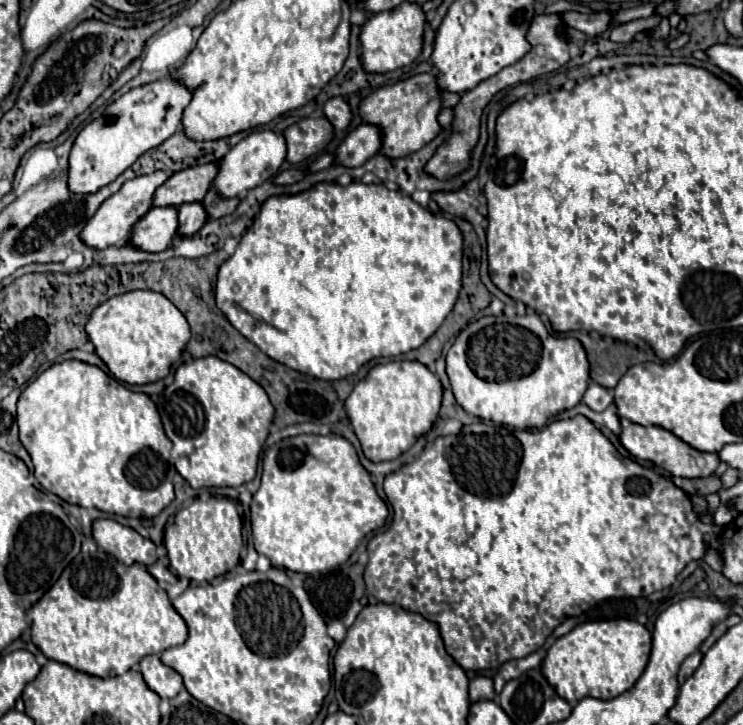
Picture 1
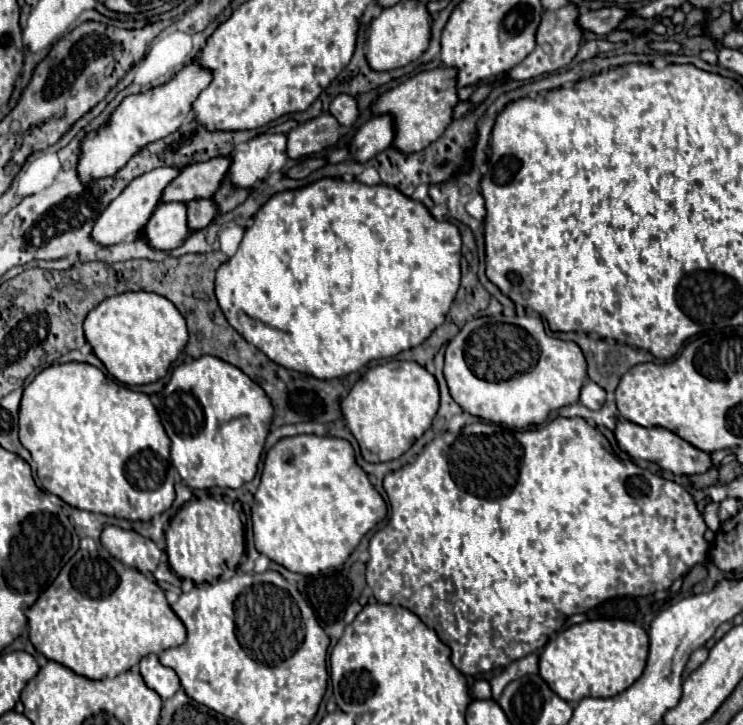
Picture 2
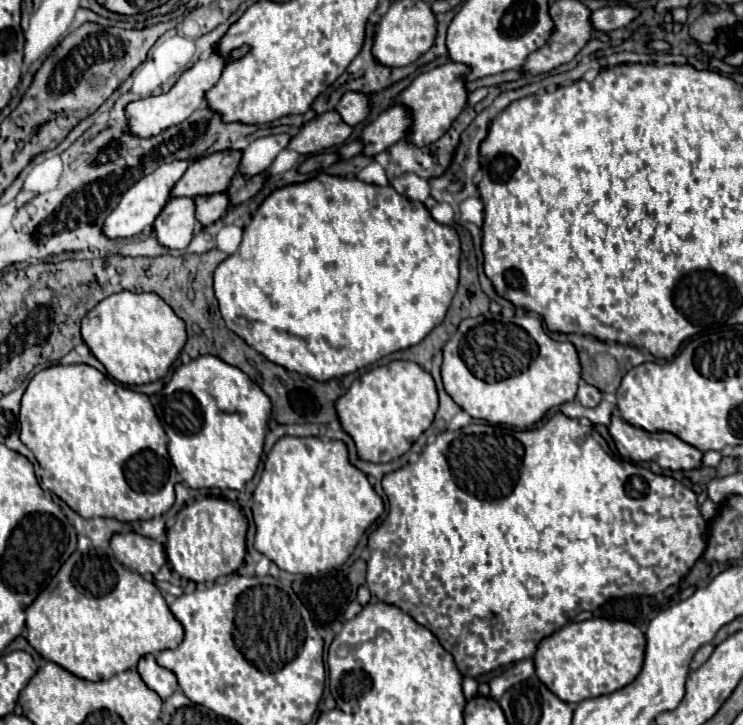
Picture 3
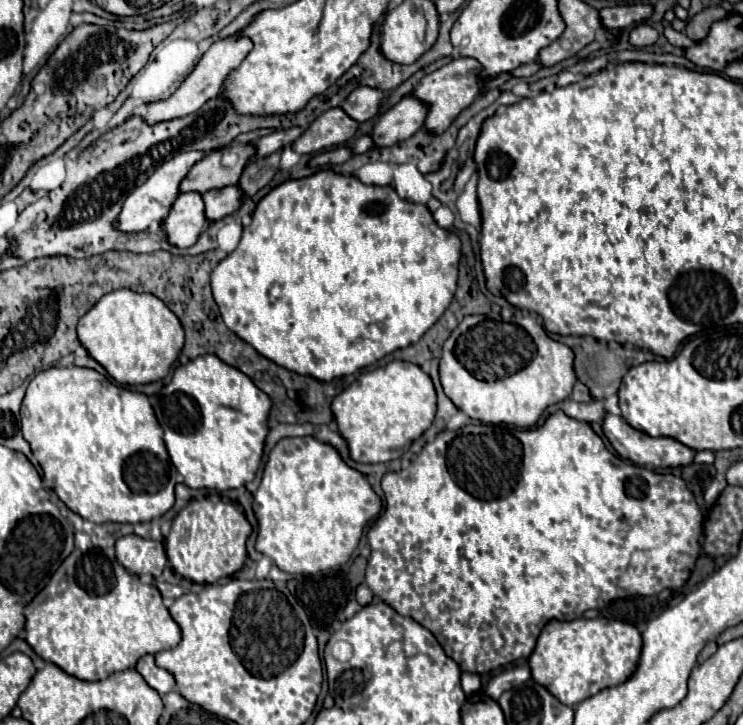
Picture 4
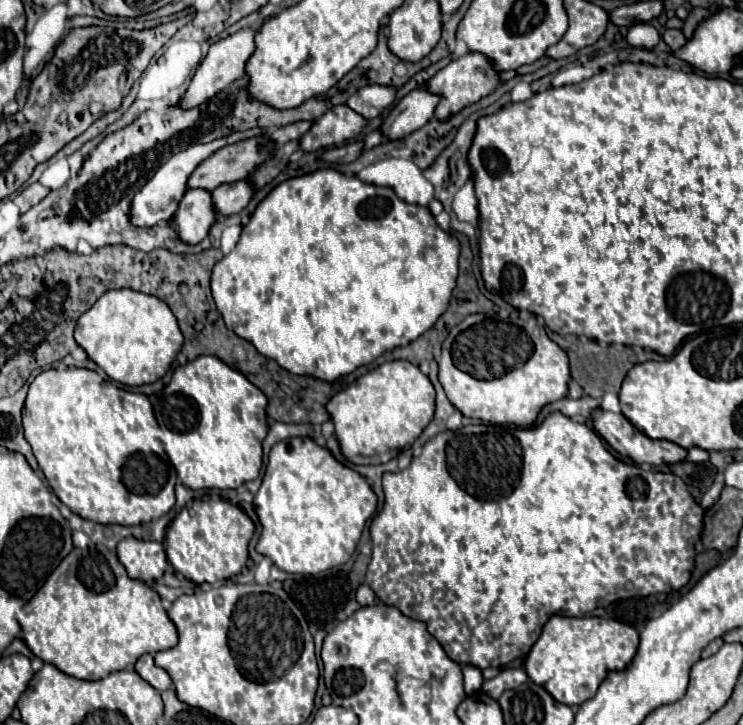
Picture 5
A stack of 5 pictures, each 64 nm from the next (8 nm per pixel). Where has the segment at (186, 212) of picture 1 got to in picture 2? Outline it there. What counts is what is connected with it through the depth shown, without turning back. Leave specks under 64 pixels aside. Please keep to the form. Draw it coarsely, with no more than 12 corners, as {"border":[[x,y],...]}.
{"border":[[212,200],[186,204],[188,228],[206,228],[218,214]]}

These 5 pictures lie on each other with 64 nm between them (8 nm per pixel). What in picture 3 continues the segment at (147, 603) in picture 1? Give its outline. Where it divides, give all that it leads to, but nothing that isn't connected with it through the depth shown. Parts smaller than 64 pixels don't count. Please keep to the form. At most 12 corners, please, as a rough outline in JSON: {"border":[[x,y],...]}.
{"border":[[76,550],[26,608],[30,646],[104,680],[176,648],[154,582]]}

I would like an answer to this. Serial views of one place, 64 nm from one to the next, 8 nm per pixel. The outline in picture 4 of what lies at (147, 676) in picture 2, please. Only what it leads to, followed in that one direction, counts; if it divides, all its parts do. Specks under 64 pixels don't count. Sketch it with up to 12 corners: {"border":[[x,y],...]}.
{"border":[[154,656],[138,660],[136,670],[160,696],[176,688],[174,676],[154,664]]}

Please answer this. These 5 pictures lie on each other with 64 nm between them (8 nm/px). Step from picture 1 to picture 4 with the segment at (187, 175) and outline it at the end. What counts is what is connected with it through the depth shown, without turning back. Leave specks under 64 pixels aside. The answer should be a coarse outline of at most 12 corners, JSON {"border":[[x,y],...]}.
{"border":[[250,144],[206,154],[180,182],[180,192],[204,194],[238,184]]}

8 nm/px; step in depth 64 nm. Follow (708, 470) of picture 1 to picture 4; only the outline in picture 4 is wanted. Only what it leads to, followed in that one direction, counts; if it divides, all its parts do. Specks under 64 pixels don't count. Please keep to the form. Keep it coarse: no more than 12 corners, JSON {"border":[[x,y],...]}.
{"border":[[606,414],[604,435],[638,466],[678,468],[696,450],[674,438],[652,438],[622,416]]}

